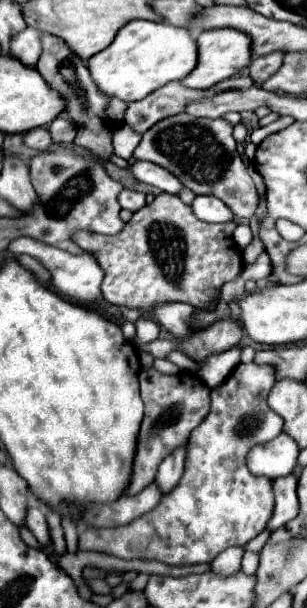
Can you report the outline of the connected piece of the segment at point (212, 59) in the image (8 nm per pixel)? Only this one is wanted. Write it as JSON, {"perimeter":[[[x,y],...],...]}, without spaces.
{"perimeter":[[[220,28],[220,30],[206,30],[198,36],[198,64],[188,74],[188,78],[182,78],[184,86],[204,90],[212,88],[220,80],[226,80],[234,74],[238,74],[242,68],[246,68],[252,62],[252,50],[250,50],[250,38],[244,32],[232,30],[232,28]]]}

